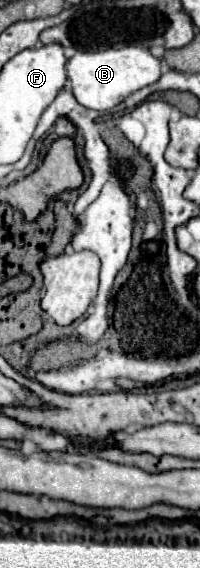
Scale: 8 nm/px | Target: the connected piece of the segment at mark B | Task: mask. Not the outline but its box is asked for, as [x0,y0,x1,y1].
[66,46,162,110]

